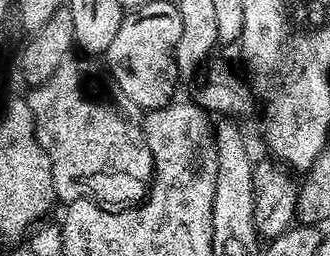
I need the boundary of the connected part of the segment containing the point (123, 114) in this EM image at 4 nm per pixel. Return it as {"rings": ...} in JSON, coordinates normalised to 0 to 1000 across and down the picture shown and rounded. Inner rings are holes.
{"rings":[[[215,234],[182,250],[145,316],[100,340],[79,375],[103,445],[109,535],[158,652],[170,777],[276,773],[315,805],[409,801],[445,770],[467,699],[461,570],[424,504],[427,441],[291,359],[264,273]]]}

